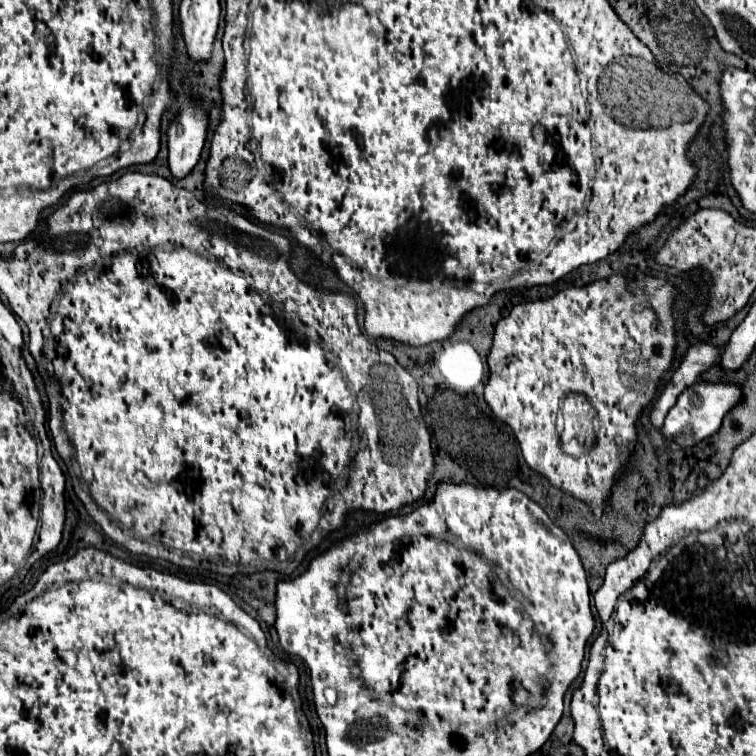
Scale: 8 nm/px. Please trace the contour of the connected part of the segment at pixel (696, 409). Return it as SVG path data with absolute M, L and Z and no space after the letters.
M698 380L696 384L692 384L678 396L678 402L674 404L674 408L668 412L668 416L664 420L662 432L666 438L674 438L674 440L680 438L682 446L694 446L700 440L712 436L720 428L724 414L728 410L732 410L740 400L742 400L742 384L738 384L738 382Z

